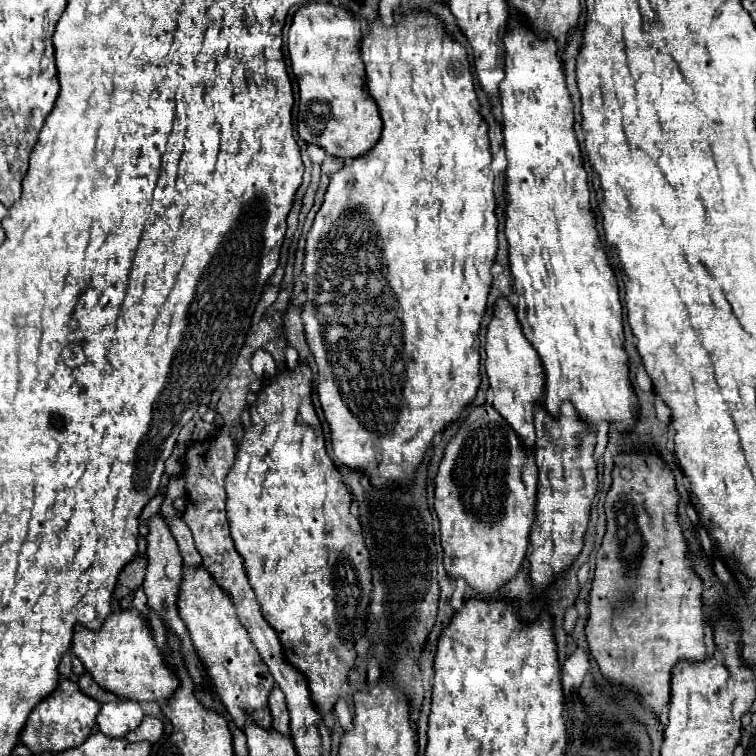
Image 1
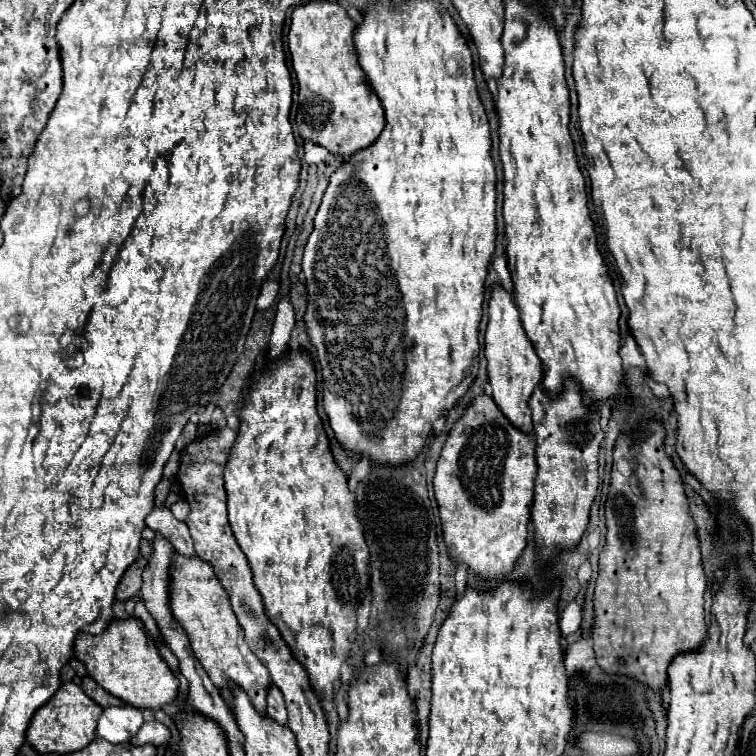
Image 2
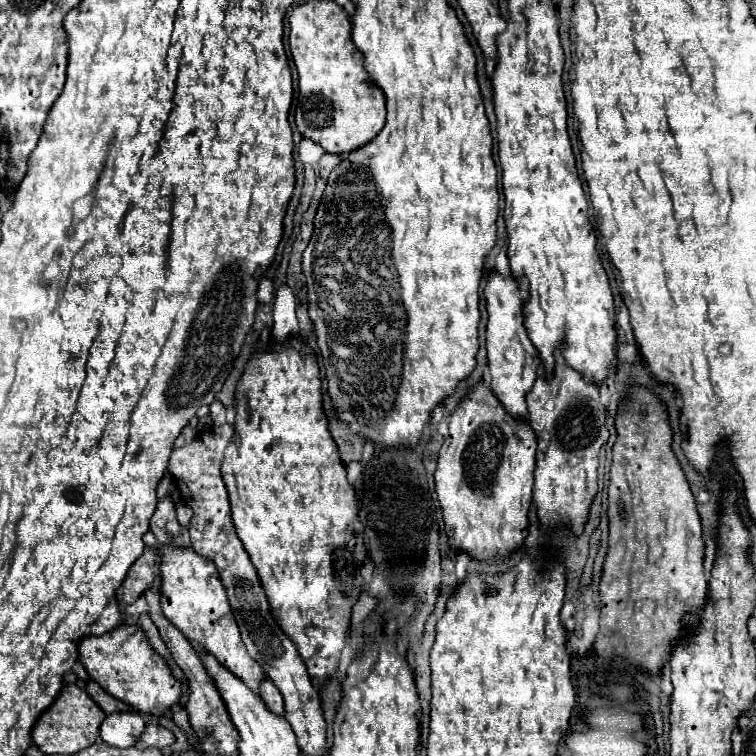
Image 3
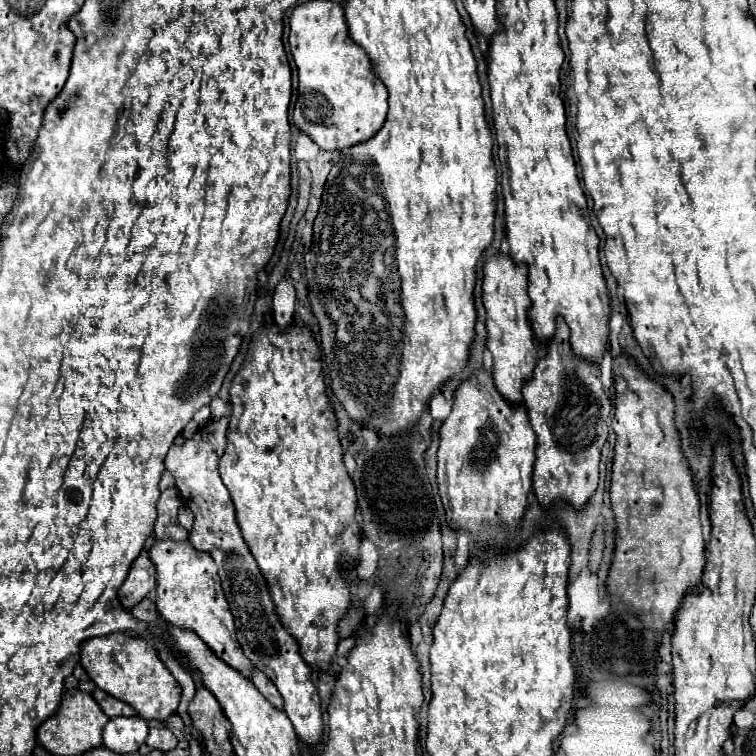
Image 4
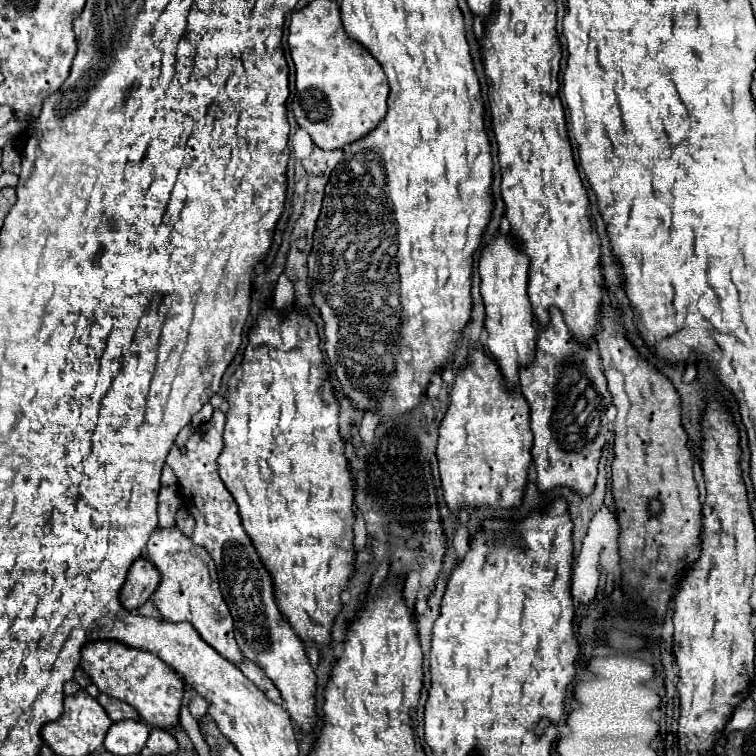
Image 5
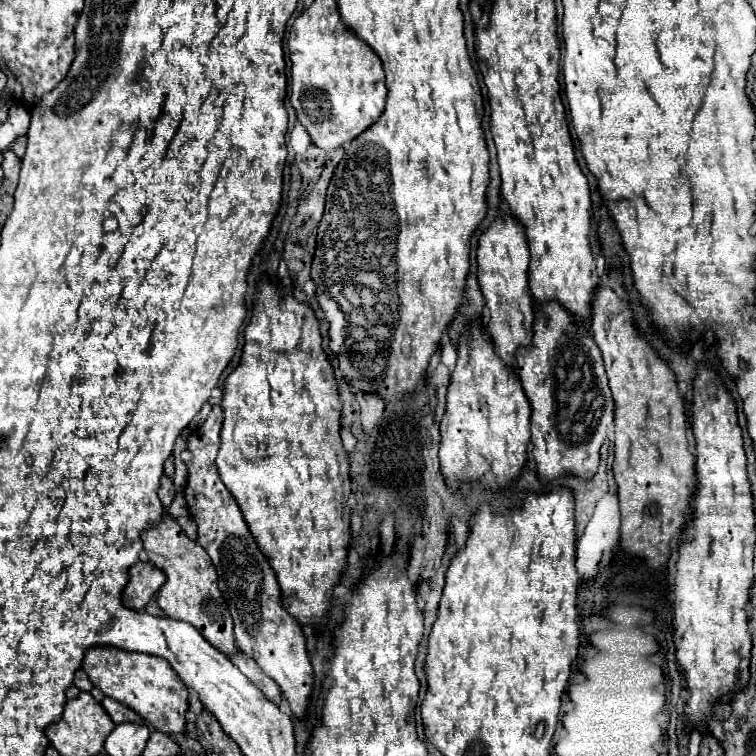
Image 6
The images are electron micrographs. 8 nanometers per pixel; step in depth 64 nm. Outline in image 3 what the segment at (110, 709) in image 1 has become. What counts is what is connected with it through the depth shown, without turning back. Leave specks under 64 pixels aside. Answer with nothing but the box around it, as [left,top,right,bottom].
[100,712,146,748]

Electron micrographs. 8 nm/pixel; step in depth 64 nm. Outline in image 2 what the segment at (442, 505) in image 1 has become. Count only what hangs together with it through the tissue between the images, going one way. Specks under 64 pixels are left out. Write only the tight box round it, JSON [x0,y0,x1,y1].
[434,394,538,580]

